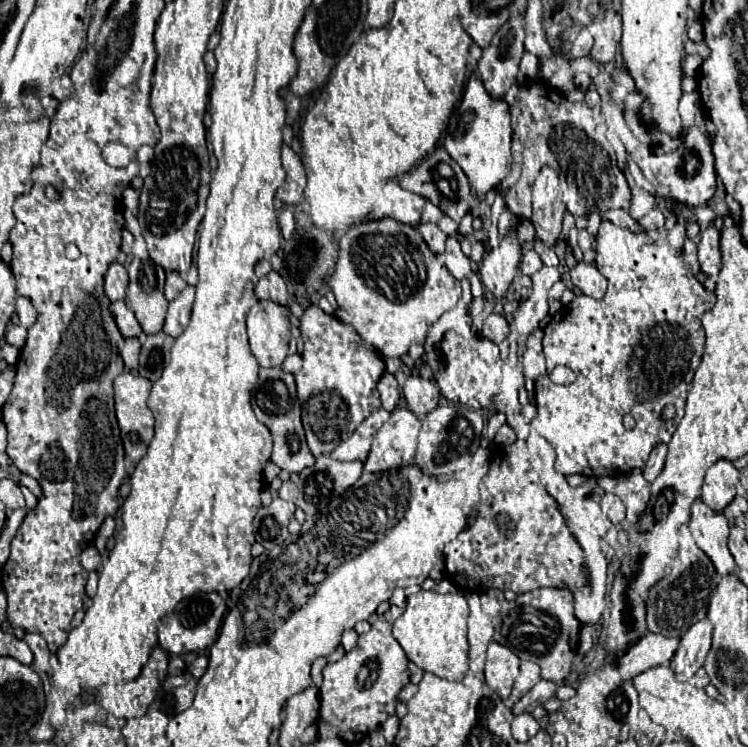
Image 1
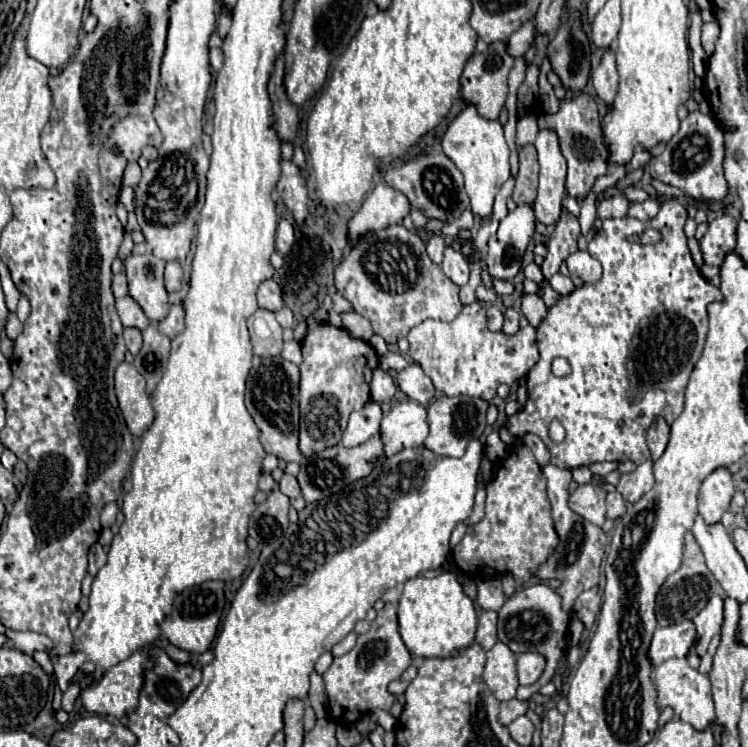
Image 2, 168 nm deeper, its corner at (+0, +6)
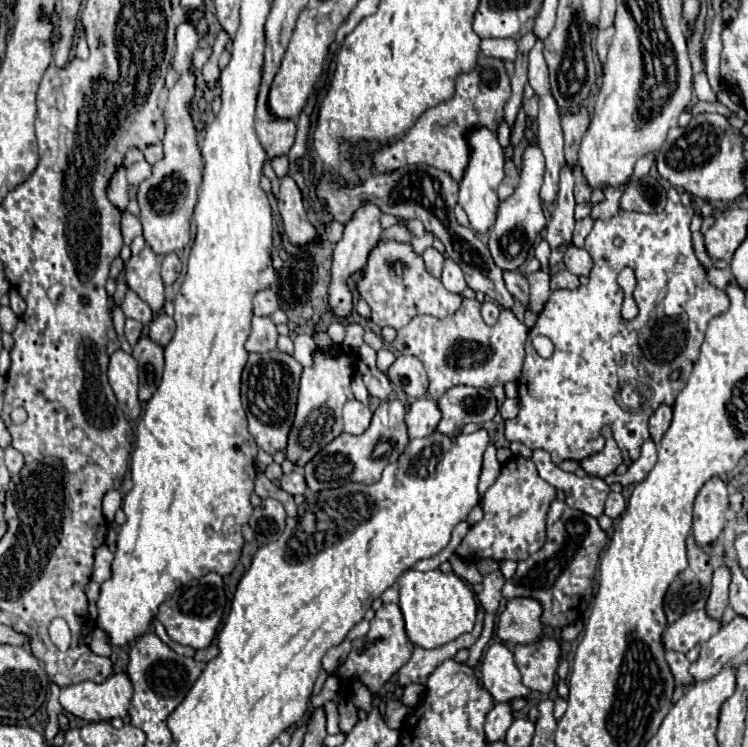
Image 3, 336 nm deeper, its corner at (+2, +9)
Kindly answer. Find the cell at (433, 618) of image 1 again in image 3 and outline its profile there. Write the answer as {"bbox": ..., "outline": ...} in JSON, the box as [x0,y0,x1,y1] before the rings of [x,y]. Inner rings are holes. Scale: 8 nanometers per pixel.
{"bbox":[400,570,478,648],"outline":[[[406,570],[400,578],[400,610],[410,642],[420,648],[438,648],[460,634],[472,632],[478,606],[474,592],[456,574],[442,574],[440,570]]]}

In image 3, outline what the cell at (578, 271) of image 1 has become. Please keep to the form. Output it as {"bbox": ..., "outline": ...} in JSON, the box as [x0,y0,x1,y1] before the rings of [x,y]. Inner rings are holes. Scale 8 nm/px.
{"bbox":[564,246,594,276],"outline":[[[570,246],[570,248],[564,252],[564,264],[566,264],[566,268],[568,268],[572,274],[576,274],[576,276],[588,276],[594,262],[592,262],[590,254],[588,254],[584,248]]]}

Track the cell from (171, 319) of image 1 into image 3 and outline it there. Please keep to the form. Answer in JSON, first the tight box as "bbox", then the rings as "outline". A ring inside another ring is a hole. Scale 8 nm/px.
{"bbox":[148,312,176,346],"outline":[[[160,312],[154,316],[154,320],[150,322],[150,330],[148,330],[148,336],[158,342],[160,346],[166,346],[172,338],[172,334],[176,332],[176,322],[174,318],[170,318],[166,312]]]}

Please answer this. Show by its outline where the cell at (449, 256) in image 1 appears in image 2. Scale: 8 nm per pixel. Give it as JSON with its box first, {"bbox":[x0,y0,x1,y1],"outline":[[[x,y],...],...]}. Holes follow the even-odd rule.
{"bbox":[442,247,470,287],"outline":[[[446,247],[446,251],[444,251],[442,271],[446,273],[446,277],[448,277],[450,281],[454,281],[454,283],[460,285],[460,287],[468,283],[470,267],[468,267],[466,259],[462,257],[462,253],[460,253],[460,251],[454,251],[452,247]]]}

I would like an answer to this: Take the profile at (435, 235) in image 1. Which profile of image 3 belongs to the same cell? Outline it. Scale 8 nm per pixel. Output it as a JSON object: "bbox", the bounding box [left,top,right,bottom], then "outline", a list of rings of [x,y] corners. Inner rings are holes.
{"bbox":[422,248,444,278],"outline":[[[426,248],[426,252],[422,254],[422,258],[424,258],[424,262],[426,262],[426,268],[428,268],[428,272],[432,274],[432,276],[436,276],[436,278],[440,278],[440,272],[442,272],[442,264],[444,264],[444,256],[436,250],[436,248]]]}

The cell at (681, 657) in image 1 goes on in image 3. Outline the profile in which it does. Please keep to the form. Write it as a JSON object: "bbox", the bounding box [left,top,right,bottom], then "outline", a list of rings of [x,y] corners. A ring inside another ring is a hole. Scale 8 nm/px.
{"bbox":[706,566,730,618],"outline":[[[720,566],[714,570],[712,578],[712,592],[706,602],[706,614],[710,618],[720,618],[728,606],[728,584],[730,584],[730,572],[728,568]]]}

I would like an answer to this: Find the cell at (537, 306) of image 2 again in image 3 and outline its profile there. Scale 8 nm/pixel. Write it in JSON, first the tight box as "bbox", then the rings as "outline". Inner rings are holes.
{"bbox":[504,272,530,310],"outline":[[[504,272],[504,284],[508,288],[508,292],[526,308],[530,310],[530,304],[528,304],[528,296],[530,296],[530,288],[528,288],[528,280],[518,274],[518,272]]]}

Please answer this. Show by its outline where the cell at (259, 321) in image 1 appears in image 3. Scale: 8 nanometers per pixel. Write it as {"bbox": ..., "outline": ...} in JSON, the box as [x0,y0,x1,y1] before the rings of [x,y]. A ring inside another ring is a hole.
{"bbox":[246,316,278,352],"outline":[[[254,316],[252,332],[246,342],[248,352],[270,352],[276,348],[278,332],[274,322],[268,316]]]}

